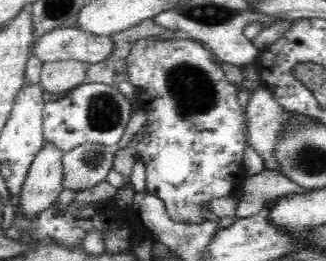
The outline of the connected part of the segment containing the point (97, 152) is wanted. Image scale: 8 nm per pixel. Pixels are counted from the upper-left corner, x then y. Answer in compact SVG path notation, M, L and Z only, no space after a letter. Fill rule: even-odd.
M84 143L63 153L63 189L81 192L106 181L116 151L118 144Z

